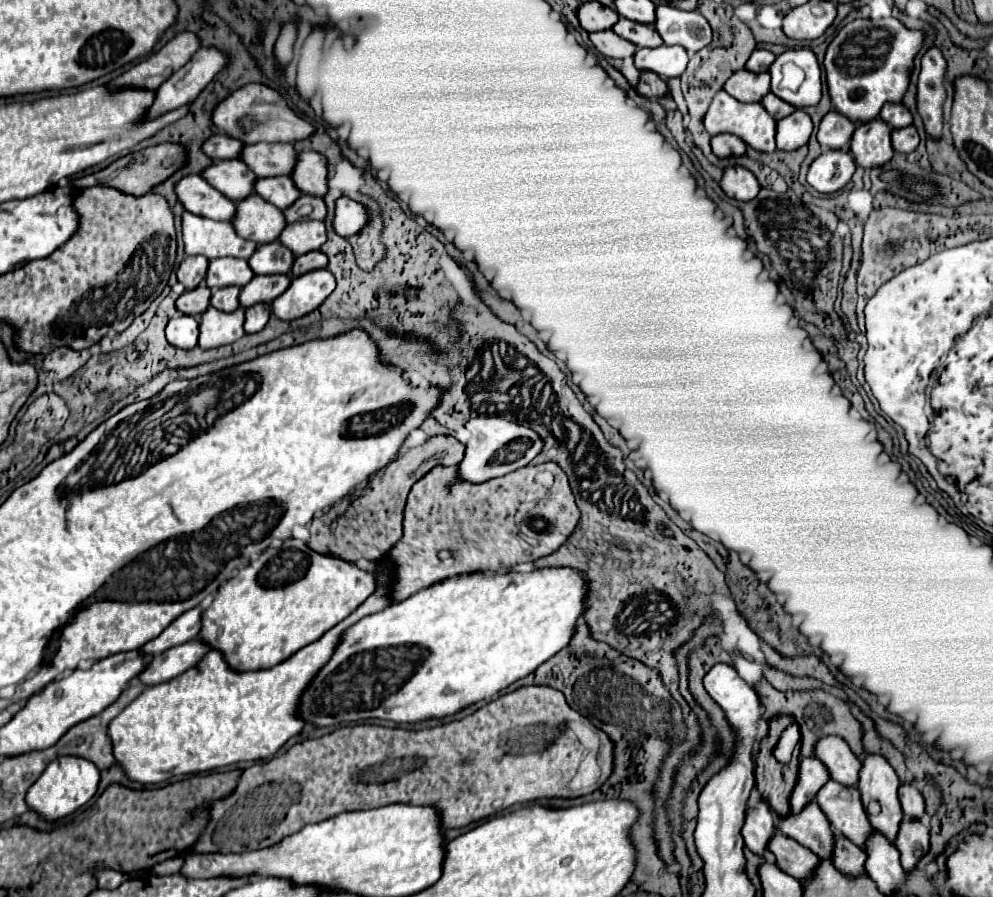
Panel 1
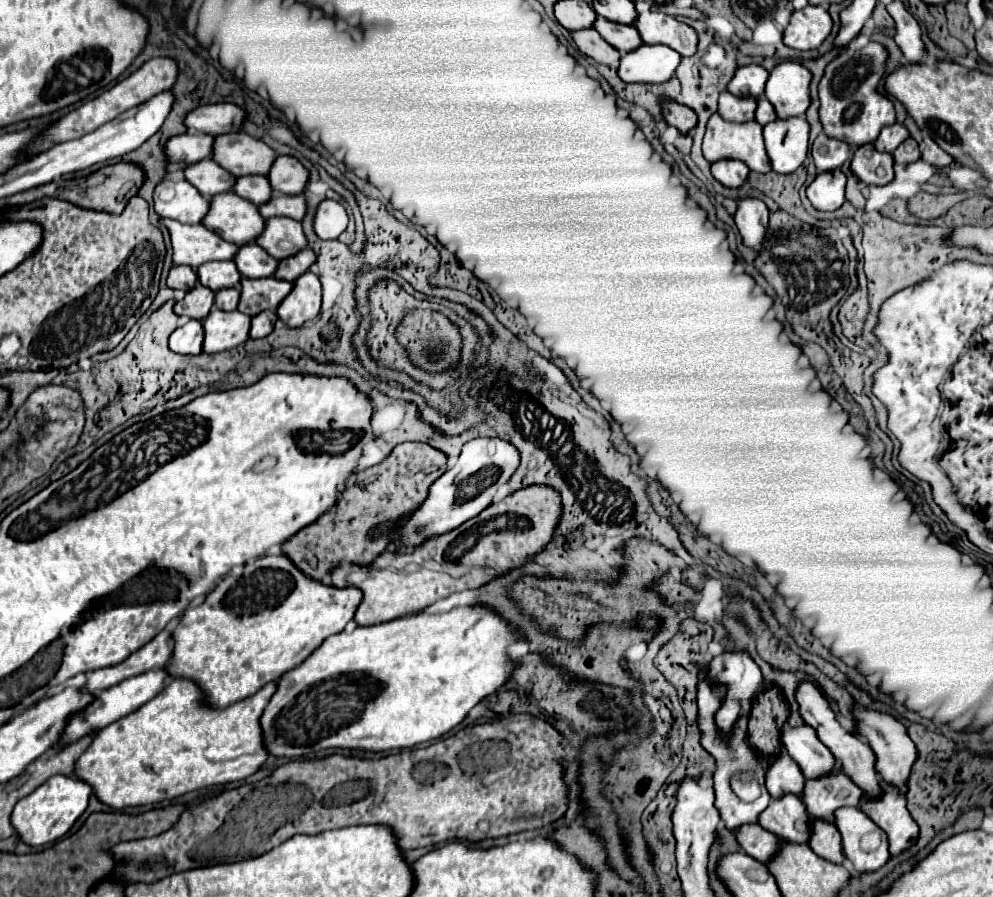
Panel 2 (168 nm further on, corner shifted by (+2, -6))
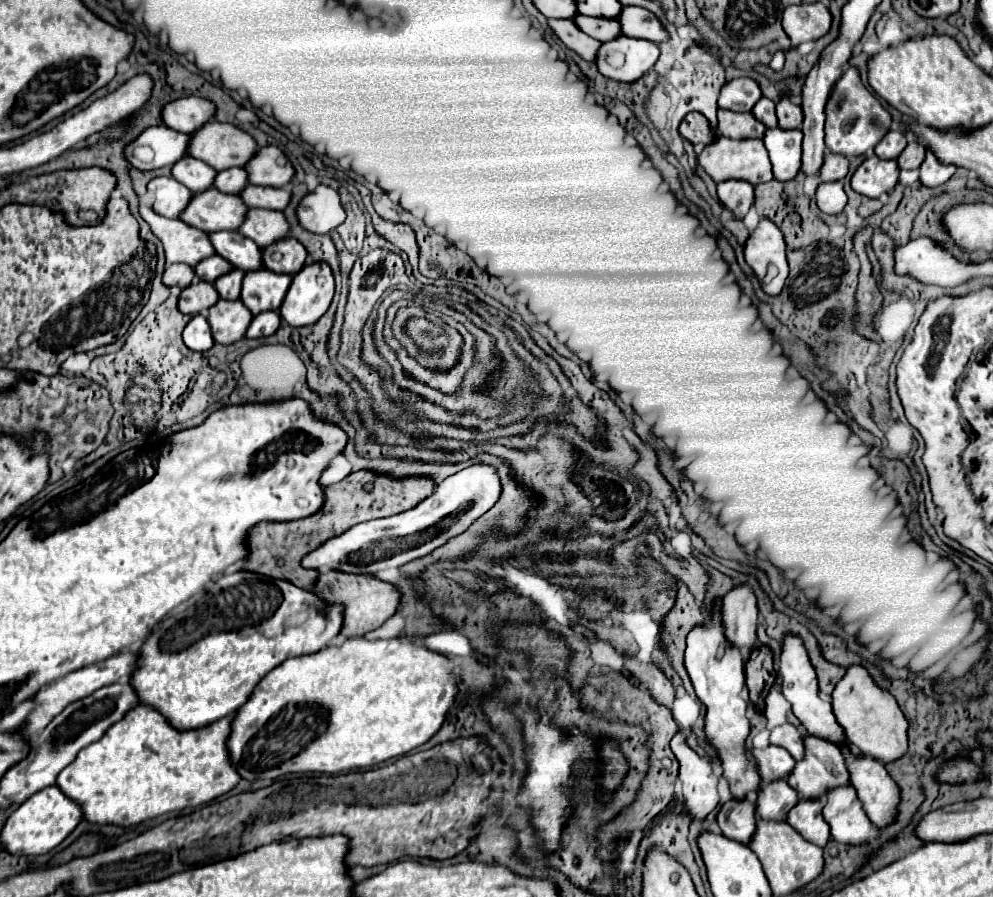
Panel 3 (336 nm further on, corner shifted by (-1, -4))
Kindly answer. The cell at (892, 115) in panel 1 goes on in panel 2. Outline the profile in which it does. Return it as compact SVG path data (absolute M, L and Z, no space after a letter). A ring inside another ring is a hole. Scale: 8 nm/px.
M893 124L893 126L887 126L887 128L883 128L881 130L881 134L879 134L879 138L875 140L875 148L879 150L879 152L893 152L903 140L907 140L909 138L909 132L907 132L907 128L905 126L901 126L901 124Z

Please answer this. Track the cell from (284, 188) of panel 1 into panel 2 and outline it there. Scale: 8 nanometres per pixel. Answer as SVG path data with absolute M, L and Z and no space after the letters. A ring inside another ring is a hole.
M251 174L251 176L245 176L245 178L237 178L237 182L233 186L233 192L239 194L241 198L251 200L257 206L267 202L273 194L267 176L261 176L261 174Z

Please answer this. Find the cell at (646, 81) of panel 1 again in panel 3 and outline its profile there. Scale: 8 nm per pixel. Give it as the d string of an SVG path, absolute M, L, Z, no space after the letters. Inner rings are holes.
M690 112L684 116L684 124L680 124L680 134L690 140L694 146L704 146L714 140L714 132L708 126L708 120L700 112Z

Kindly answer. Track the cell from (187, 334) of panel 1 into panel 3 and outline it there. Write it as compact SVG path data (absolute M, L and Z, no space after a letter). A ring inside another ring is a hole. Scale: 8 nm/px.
M194 316L188 326L184 328L184 344L190 348L190 350L196 350L196 352L206 352L212 348L214 340L212 340L212 334L210 334L210 324L204 316Z

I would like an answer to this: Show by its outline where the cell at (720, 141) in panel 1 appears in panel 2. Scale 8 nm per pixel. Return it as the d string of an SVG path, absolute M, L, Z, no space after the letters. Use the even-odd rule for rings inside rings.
M719 160L711 164L711 174L725 188L741 188L747 180L749 168L739 160Z

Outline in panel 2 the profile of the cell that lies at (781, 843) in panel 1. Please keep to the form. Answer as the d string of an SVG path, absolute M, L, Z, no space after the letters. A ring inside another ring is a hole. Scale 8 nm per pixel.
M759 824L737 828L735 838L741 850L759 862L767 862L779 850L779 838L763 830Z

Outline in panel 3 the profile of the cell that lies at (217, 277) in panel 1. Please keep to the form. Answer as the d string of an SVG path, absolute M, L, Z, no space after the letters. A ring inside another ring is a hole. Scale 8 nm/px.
M210 256L208 260L202 260L200 264L196 264L194 268L196 276L204 282L216 282L220 276L232 272L232 264L228 264L228 260L224 260L222 256Z

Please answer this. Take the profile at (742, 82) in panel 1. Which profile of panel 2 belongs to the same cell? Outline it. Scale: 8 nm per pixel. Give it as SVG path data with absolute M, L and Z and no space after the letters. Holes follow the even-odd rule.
M723 92L719 96L719 114L721 118L729 122L749 122L755 118L755 106L757 100L753 98L739 98L729 92Z

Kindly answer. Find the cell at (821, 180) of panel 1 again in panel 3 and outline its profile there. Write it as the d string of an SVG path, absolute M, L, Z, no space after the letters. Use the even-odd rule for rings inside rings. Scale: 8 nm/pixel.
M822 182L816 190L816 204L824 214L840 214L846 206L842 182Z

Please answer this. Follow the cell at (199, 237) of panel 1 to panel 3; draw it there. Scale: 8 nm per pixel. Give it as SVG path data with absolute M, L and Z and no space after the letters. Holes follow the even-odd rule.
M140 204L140 214L150 224L152 232L162 240L166 252L166 264L184 262L196 266L204 258L216 254L208 232L198 230L182 220L164 218L144 204Z

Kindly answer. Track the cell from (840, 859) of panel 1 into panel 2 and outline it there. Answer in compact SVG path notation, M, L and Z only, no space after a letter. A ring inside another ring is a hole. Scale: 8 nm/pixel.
M811 820L811 836L809 836L809 848L829 860L829 862L837 862L843 864L845 856L841 850L841 836L835 828L835 824L831 822L821 822L821 820Z

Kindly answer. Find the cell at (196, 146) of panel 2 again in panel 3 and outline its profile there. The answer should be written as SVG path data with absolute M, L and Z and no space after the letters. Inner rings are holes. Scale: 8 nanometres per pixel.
M168 126L148 128L146 132L142 132L138 136L138 140L132 146L150 146L154 150L154 158L152 158L152 162L136 160L136 162L132 162L132 166L140 168L140 170L154 170L154 168L162 168L162 166L174 166L180 158L184 158L188 154L190 140L192 140L190 134L176 132Z

